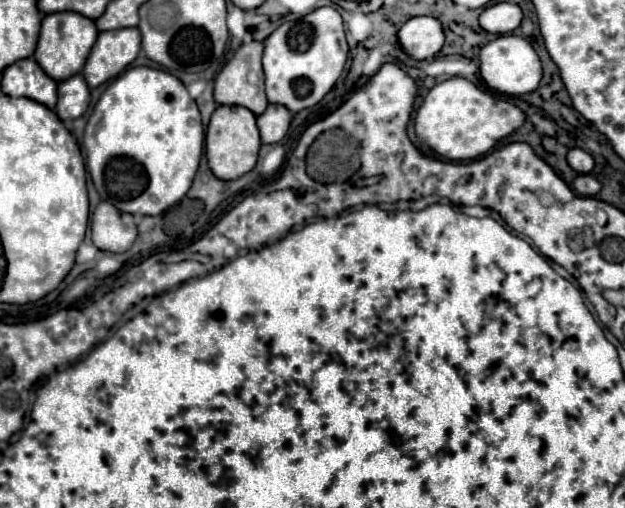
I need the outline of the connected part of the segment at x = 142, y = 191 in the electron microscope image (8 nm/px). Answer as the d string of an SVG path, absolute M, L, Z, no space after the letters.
M130 67L98 99L84 129L86 163L102 199L124 213L160 215L190 189L204 149L204 127L184 83L164 69Z

